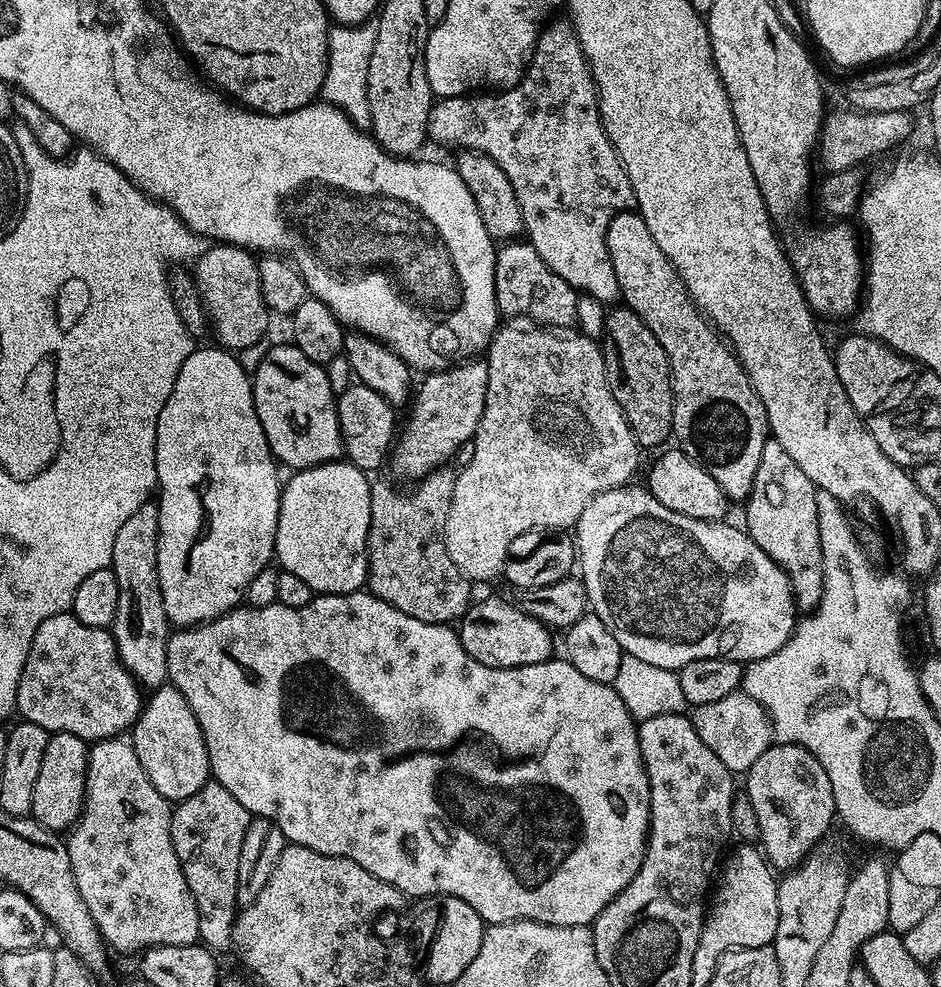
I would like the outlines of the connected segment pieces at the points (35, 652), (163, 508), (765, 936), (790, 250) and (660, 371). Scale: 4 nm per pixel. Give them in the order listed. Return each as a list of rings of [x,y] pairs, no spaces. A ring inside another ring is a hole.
[[[71,611],[60,612],[56,616],[46,618],[42,626],[38,626],[38,634],[28,642],[26,666],[22,666],[22,674],[16,691],[15,711],[23,719],[42,726],[49,734],[65,732],[78,734],[78,738],[95,742],[111,736],[127,733],[140,717],[142,696],[141,685],[122,666],[118,658],[116,643],[111,631],[107,628],[95,628],[78,622]]]
[[[223,346],[216,348],[193,347],[190,358],[182,362],[182,370],[178,374],[178,382],[174,382],[174,390],[170,398],[166,398],[166,406],[162,406],[162,414],[158,414],[156,427],[156,482],[158,485],[158,503],[160,505],[160,533],[158,534],[158,582],[162,590],[162,602],[166,606],[168,623],[172,626],[195,626],[210,620],[217,620],[232,611],[245,599],[254,574],[269,567],[276,546],[276,518],[280,510],[281,485],[276,485],[277,461],[266,442],[266,434],[262,430],[262,422],[258,422],[256,403],[252,393],[252,376],[240,364],[239,355],[233,354]]]
[[[748,842],[739,846],[741,848],[727,853],[719,869],[718,883],[711,893],[700,931],[697,957],[719,958],[734,948],[767,948],[775,941],[778,930],[777,877],[759,847]]]
[[[832,222],[829,228],[808,228],[800,232],[792,241],[787,241],[786,251],[804,291],[808,307],[817,317],[848,316],[857,311],[862,303],[862,293],[866,288],[866,260],[862,255],[862,244],[856,241],[856,232],[848,222]]]
[[[612,306],[604,317],[602,351],[608,385],[618,406],[622,406],[622,414],[626,414],[636,443],[644,450],[667,445],[672,436],[672,371],[662,342],[650,334],[650,326],[632,308]]]

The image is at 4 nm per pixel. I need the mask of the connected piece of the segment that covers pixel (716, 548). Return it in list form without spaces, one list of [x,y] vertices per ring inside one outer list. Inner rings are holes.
[[[625,486],[623,488],[611,488],[602,494],[598,494],[582,510],[578,522],[574,525],[574,539],[576,542],[576,551],[578,553],[578,576],[584,581],[584,593],[588,596],[588,602],[591,611],[606,626],[610,626],[610,634],[618,638],[620,648],[624,653],[633,655],[634,658],[640,658],[648,662],[650,666],[658,666],[679,670],[686,666],[686,662],[694,662],[698,658],[726,658],[727,660],[739,660],[741,662],[751,662],[758,658],[766,658],[778,650],[795,632],[798,623],[798,609],[796,607],[796,598],[792,595],[792,587],[788,581],[788,576],[777,564],[754,542],[749,538],[747,531],[743,527],[728,524],[718,520],[699,520],[698,518],[686,518],[686,514],[678,514],[675,510],[666,510],[654,494],[650,494],[647,487],[632,488]]]

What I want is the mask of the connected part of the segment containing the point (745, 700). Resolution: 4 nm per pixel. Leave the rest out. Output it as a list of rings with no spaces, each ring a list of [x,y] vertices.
[[[744,691],[734,694],[726,694],[726,698],[718,702],[706,702],[706,706],[692,708],[690,719],[694,730],[698,730],[698,738],[722,758],[722,762],[733,774],[744,774],[767,748],[772,747],[774,737],[772,735],[772,719],[766,714],[766,710],[754,698],[750,698]]]

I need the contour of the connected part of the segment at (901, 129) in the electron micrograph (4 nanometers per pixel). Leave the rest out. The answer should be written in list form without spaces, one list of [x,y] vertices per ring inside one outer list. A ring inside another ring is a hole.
[[[843,110],[844,112],[829,111],[824,118],[824,125],[820,128],[820,138],[818,141],[818,164],[825,169],[825,173],[847,172],[855,169],[856,164],[863,160],[868,160],[871,156],[878,156],[882,152],[888,151],[895,144],[906,139],[912,132],[911,115],[908,112],[858,112],[855,110]]]

